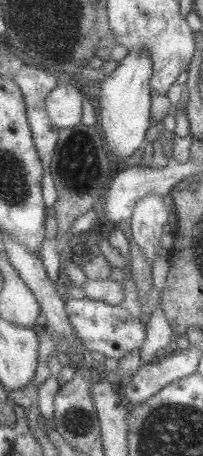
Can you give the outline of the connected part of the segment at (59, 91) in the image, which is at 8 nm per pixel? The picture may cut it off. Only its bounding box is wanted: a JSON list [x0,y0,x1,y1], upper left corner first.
[45,83,84,129]

